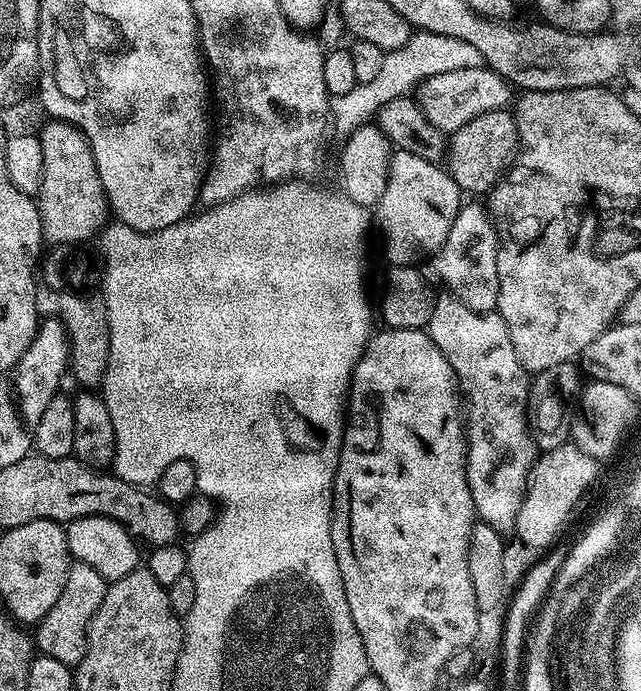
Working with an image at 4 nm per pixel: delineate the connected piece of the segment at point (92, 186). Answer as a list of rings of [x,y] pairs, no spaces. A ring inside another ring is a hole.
[[[52,120],[43,125],[39,131],[42,146],[42,186],[38,193],[38,207],[40,218],[44,222],[44,235],[53,245],[79,245],[79,240],[88,240],[97,235],[103,227],[104,215],[109,215],[108,198],[104,195],[104,187],[98,178],[98,170],[94,162],[94,154],[88,145],[88,139],[80,133],[80,129],[73,124],[66,124],[63,120]]]

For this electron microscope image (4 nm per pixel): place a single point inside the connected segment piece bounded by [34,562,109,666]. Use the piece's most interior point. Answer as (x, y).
(63, 635)

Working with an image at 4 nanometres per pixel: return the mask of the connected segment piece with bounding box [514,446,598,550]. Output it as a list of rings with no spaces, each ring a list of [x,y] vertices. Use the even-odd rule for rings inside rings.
[[[564,446],[563,451],[558,447],[549,448],[543,454],[537,455],[532,471],[528,474],[528,484],[518,510],[514,536],[528,548],[544,550],[544,542],[559,528],[569,505],[580,495],[580,489],[585,485],[591,487],[589,481],[597,476],[592,464],[568,447]]]

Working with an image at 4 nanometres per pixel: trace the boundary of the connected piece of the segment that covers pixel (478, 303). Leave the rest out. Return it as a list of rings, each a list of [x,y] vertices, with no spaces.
[[[461,203],[458,214],[454,218],[454,226],[450,226],[450,234],[446,234],[446,242],[434,257],[436,268],[440,271],[440,280],[451,295],[470,306],[475,312],[494,312],[498,306],[498,250],[500,238],[496,235],[496,225],[488,215],[483,203]]]

